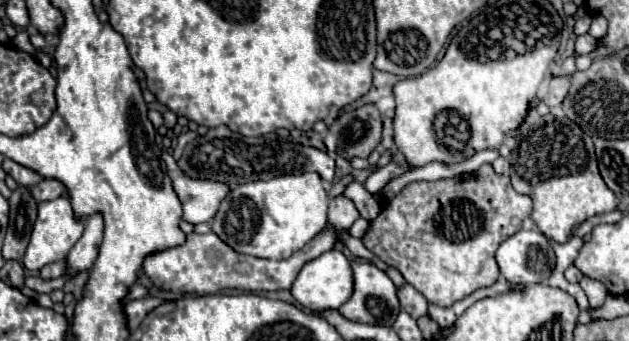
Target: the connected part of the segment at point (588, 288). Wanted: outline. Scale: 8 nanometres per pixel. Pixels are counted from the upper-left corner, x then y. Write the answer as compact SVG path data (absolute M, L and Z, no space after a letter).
M584 277L580 281L580 285L582 285L582 289L584 289L584 293L586 293L586 297L588 297L588 301L590 301L592 307L602 305L602 301L608 297L608 291L606 291L606 287L600 281L594 281L594 279Z

